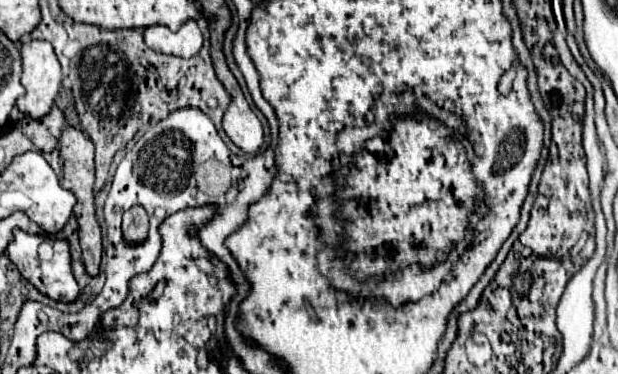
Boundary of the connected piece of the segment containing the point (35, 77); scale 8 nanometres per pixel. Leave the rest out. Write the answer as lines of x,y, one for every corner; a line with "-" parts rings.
25,41
21,45
23,55
23,75
21,83
25,95
17,99
21,113
31,117
43,117
49,113
59,87
61,87
61,65
49,41

